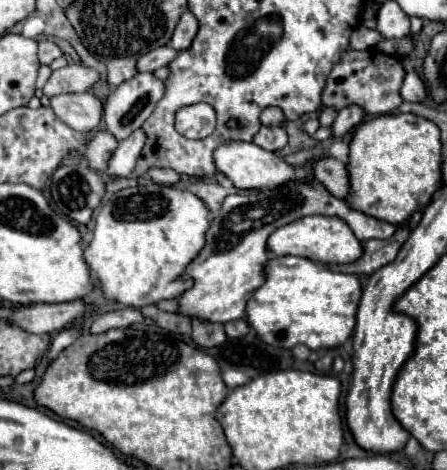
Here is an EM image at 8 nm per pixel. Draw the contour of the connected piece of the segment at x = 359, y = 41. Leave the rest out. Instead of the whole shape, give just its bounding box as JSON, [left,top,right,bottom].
[350,26,382,50]

